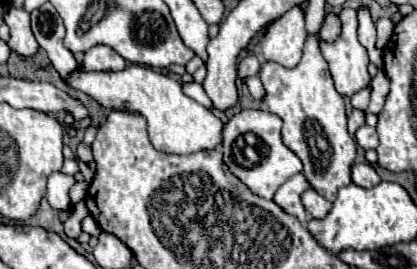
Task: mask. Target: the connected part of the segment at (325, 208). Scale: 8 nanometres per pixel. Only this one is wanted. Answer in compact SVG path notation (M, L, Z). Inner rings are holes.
M307 190L303 194L303 206L311 218L325 218L331 212L331 202L319 196L315 190Z

